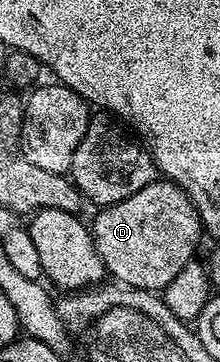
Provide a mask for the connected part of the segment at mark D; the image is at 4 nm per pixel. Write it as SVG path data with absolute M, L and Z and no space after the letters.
M161 177L149 183L126 200L111 204L109 207L101 207L98 215L91 222L95 249L103 261L106 272L114 275L118 284L133 287L137 291L164 292L171 280L183 269L183 265L194 262L197 251L197 242L203 239L201 218L189 195L177 183L170 183L168 179Z

